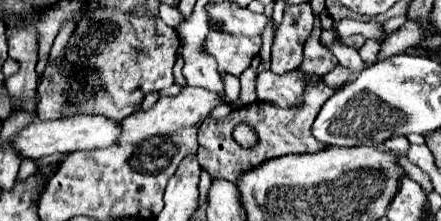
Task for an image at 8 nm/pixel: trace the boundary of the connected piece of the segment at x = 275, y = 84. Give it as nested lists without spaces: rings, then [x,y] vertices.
[[[264,70],[258,72],[256,92],[258,100],[274,102],[280,108],[300,108],[306,88],[312,88],[312,84],[318,82],[322,82],[322,76],[304,74],[302,70],[292,70],[282,76],[274,74],[272,70]]]

